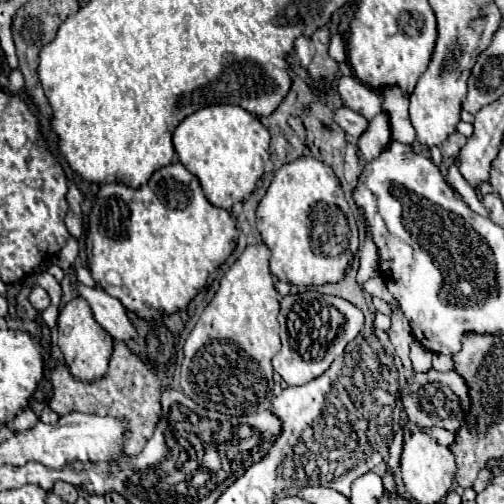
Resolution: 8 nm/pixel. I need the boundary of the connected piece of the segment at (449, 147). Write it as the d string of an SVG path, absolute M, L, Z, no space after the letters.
M453 132L453 134L439 146L443 158L455 158L455 156L459 154L459 150L465 146L465 142L467 142L467 138L465 138L463 134Z

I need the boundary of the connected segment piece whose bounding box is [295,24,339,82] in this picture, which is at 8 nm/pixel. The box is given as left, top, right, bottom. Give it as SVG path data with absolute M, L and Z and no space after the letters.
M329 24L323 30L315 32L309 40L297 38L295 42L295 54L301 58L301 64L309 70L311 78L315 80L327 78L329 82L333 82L339 66L333 58L329 58L327 48L329 48Z

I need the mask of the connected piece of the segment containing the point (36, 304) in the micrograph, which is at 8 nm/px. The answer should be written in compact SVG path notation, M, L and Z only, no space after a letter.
M33 286L31 294L29 294L29 302L31 302L31 306L35 310L41 312L41 310L45 310L49 306L49 296L47 296L47 292L41 286Z

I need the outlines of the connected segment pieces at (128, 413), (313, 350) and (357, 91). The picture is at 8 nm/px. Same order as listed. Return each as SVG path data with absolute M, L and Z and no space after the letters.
M115 342L115 350L109 362L107 374L93 382L85 384L75 380L65 366L59 366L51 372L51 382L53 382L53 398L49 402L51 410L57 414L69 414L69 412L87 412L87 414L97 414L97 416L117 416L125 418L131 430L131 436L125 442L123 452L127 456L135 456L143 450L145 442L151 438L155 424L159 422L161 416L161 384L157 376L123 344Z
M307 290L281 298L279 326L283 346L273 358L273 368L289 386L301 386L321 376L331 366L331 362L343 354L345 346L363 328L363 312L343 298Z
M341 76L337 80L337 94L341 96L343 106L361 114L369 122L383 110L381 96L363 82L359 82L355 76Z

